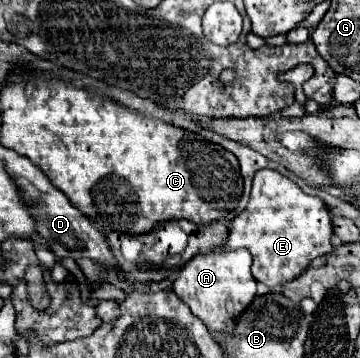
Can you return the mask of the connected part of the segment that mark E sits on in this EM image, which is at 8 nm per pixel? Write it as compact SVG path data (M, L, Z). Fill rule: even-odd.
M260 170L254 176L248 208L232 220L224 248L246 248L254 260L252 276L268 288L274 288L304 274L314 258L330 254L330 238L330 212L318 196L304 194L292 180L274 170Z

